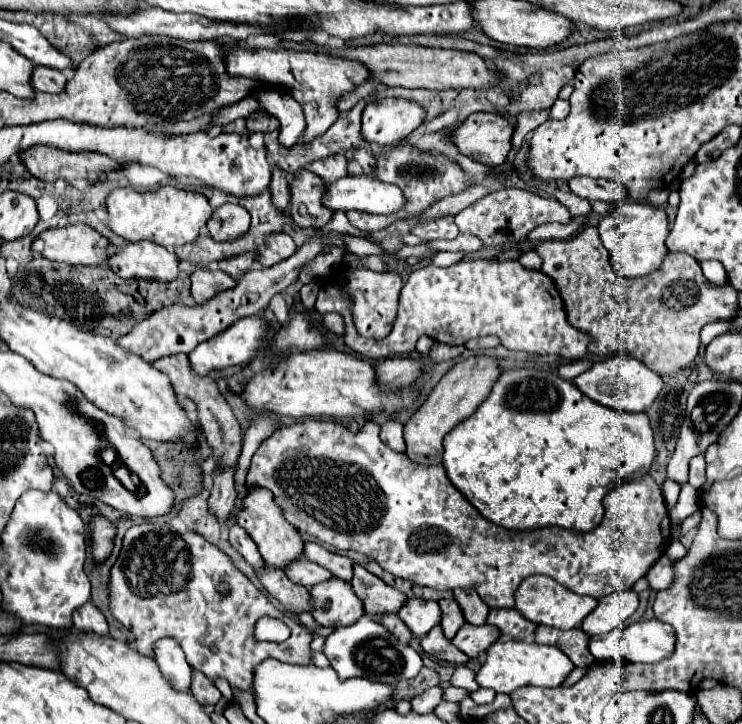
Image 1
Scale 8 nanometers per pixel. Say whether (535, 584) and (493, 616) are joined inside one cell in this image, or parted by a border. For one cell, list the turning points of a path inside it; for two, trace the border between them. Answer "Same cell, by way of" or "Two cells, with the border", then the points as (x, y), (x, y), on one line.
Two cells, with the border (515, 608), (522, 615), (524, 615), (526, 619), (529, 619), (530, 621), (536, 623), (537, 626)

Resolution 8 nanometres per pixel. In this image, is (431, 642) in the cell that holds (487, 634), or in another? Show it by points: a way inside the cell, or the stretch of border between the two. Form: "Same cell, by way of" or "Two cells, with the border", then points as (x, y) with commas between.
Two cells, with the border (451, 640), (451, 642), (460, 651), (462, 651), (462, 653), (468, 655), (468, 657), (471, 660)

